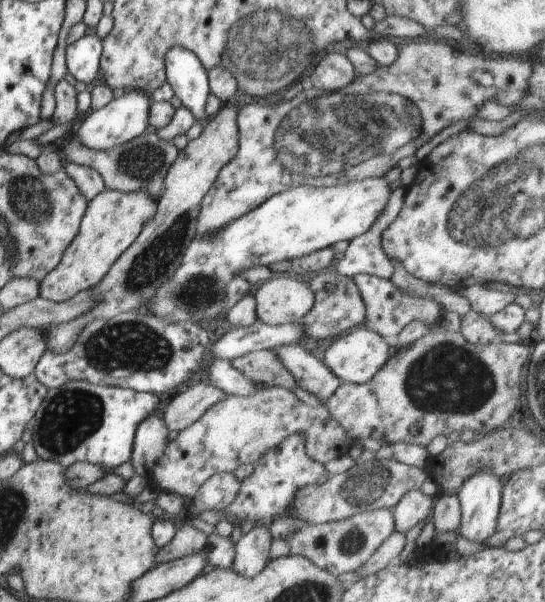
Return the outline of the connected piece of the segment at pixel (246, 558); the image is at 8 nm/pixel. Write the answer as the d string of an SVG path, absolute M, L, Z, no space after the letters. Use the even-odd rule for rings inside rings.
M257 527L243 534L235 544L236 555L232 568L246 577L254 577L260 573L269 560L269 548L272 537L267 527Z

